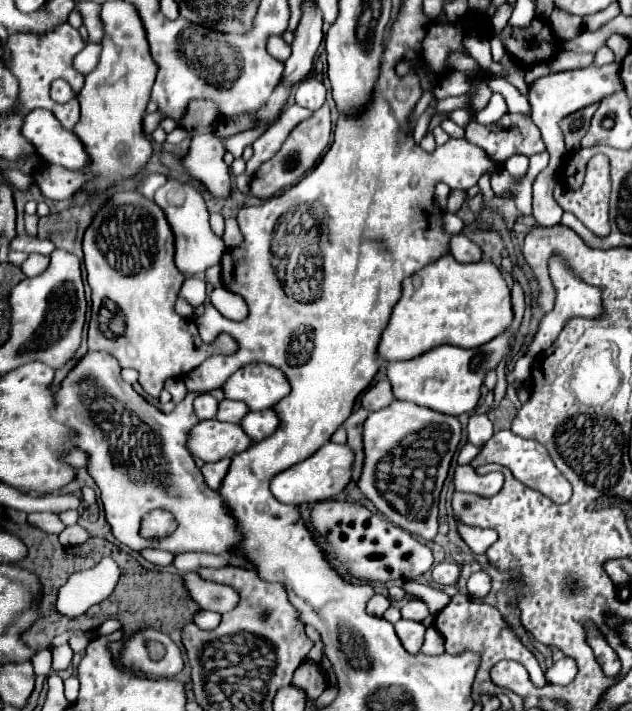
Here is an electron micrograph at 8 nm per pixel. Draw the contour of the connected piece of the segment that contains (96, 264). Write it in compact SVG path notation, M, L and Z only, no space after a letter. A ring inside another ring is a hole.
M132 190L132 192L114 192L114 194L110 194L110 196L106 196L104 206L94 214L90 226L88 226L86 232L84 232L82 248L84 248L84 264L86 264L86 272L88 272L88 284L90 284L90 288L92 288L92 318L90 318L90 326L88 326L88 348L90 348L90 350L96 350L96 352L108 352L108 354L112 354L112 356L118 360L118 364L120 364L122 368L134 368L134 370L138 370L138 372L140 372L140 384L142 384L142 388L144 388L150 396L158 398L160 390L164 388L164 380L166 380L166 378L170 378L170 376L182 378L182 376L186 376L190 370L194 370L196 366L200 366L206 358L210 358L210 356L214 356L214 354L226 354L226 356L228 356L228 354L234 354L234 352L238 350L236 340L228 336L226 340L212 344L212 346L210 346L210 352L208 352L208 350L206 350L206 344L204 344L204 342L200 340L200 336L196 334L194 324L192 324L190 320L186 320L186 318L182 318L182 316L178 316L178 314L174 312L176 294L178 294L178 290L180 290L180 286L182 286L182 282L184 282L184 276L180 276L180 272L178 272L176 266L174 266L174 232L172 232L172 228L170 228L170 224L168 224L168 220L166 220L164 210L162 210L154 200L148 200L148 198L144 198L142 194L138 194L138 192L134 192L134 190Z

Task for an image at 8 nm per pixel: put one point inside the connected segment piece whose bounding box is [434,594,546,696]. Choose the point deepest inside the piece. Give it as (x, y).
(466, 625)

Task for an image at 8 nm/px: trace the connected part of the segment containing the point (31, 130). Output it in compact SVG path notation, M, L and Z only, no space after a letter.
M30 112L30 116L24 120L22 134L26 140L30 140L30 144L34 144L38 154L48 164L60 164L68 170L84 170L90 164L88 152L80 138L62 128L62 124L54 120L52 112Z

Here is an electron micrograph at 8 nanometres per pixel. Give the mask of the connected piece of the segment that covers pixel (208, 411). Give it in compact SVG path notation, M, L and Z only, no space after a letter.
M206 392L206 394L200 394L200 396L194 398L194 414L196 414L200 420L214 418L216 406L218 406L218 400L216 400L214 396L210 396L208 392Z

